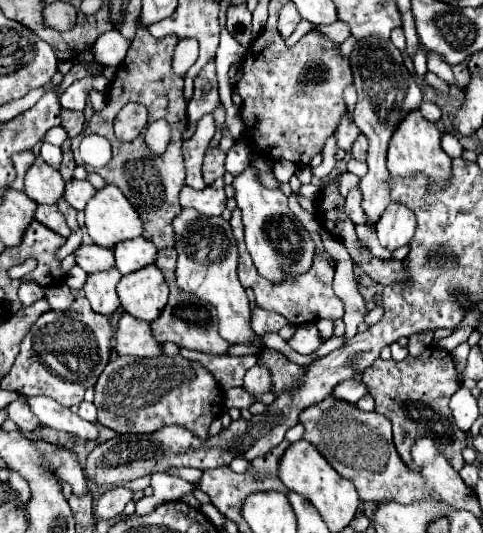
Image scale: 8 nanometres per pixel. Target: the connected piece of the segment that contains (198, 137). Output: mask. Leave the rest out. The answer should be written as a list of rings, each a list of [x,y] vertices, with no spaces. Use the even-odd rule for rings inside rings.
[[[204,115],[198,121],[198,129],[192,139],[182,143],[182,153],[184,153],[184,165],[186,165],[186,185],[192,189],[204,189],[206,183],[200,175],[204,151],[208,149],[212,137],[214,137],[214,117]]]

